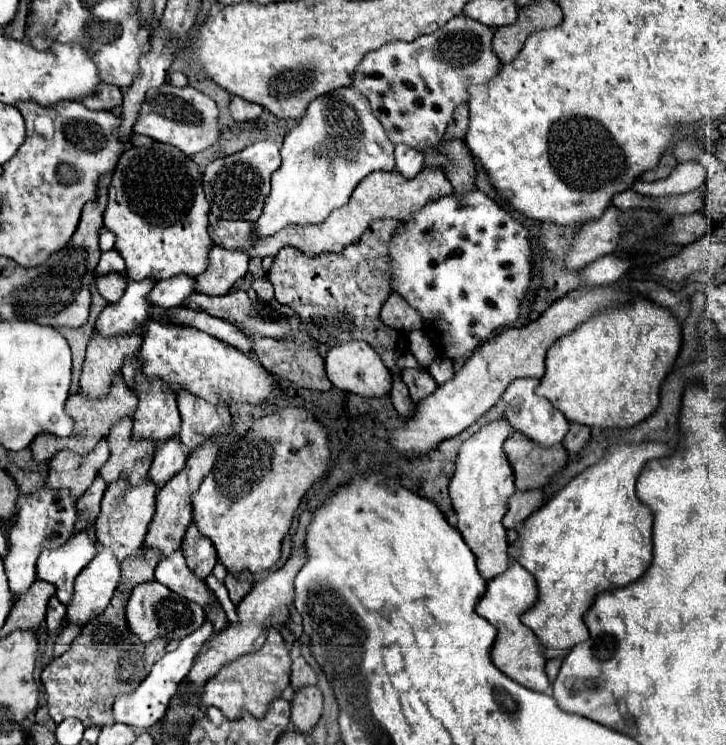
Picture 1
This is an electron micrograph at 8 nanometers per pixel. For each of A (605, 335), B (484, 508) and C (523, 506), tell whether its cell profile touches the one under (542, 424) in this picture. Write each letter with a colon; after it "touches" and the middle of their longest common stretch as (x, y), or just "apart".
A: touches (551, 403)
B: touches (509, 423)
C: apart

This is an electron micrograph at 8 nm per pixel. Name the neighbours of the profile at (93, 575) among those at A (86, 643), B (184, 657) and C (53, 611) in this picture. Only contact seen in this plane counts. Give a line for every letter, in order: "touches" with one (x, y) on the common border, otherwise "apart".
A: touches (110, 600)
B: apart
C: touches (65, 614)

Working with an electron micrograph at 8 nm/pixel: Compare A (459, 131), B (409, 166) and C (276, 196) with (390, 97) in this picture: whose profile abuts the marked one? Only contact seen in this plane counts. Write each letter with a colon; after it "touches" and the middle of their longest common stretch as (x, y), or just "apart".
A: touches (452, 118)
B: touches (410, 146)
C: touches (373, 113)

